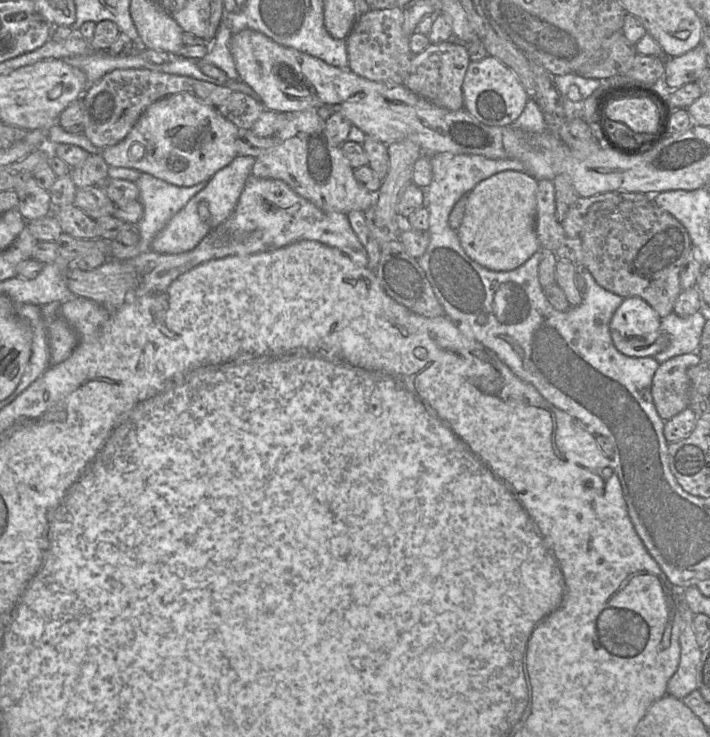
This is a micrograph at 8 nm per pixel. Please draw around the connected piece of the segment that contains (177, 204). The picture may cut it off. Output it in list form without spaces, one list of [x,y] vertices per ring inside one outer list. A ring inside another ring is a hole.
[[[141,172],[139,179],[135,181],[135,183],[139,189],[138,201],[143,206],[143,216],[137,224],[140,240],[133,246],[121,244],[116,240],[110,241],[110,259],[121,261],[128,260],[142,253],[152,251],[151,244],[155,236],[167,225],[169,220],[189,202],[192,197],[206,187],[208,181],[203,181],[190,187],[183,187],[170,184],[162,179],[152,176],[149,173]]]

